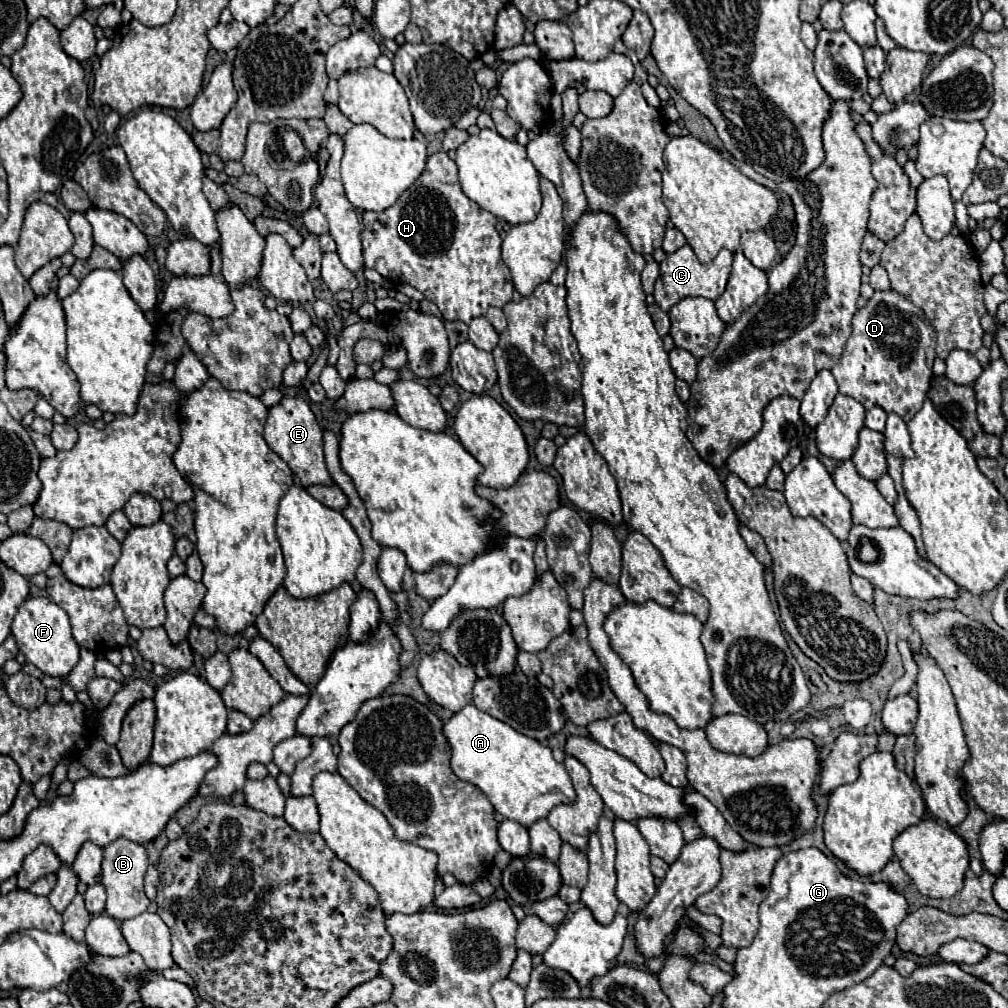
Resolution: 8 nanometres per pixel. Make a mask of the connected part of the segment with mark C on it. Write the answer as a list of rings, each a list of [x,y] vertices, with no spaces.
[[[689,245],[677,249],[675,253],[667,255],[667,259],[661,263],[661,275],[659,275],[659,279],[655,283],[655,291],[653,291],[657,305],[663,311],[669,311],[673,305],[677,305],[685,297],[705,297],[705,299],[715,301],[725,291],[727,277],[731,273],[731,261],[733,261],[733,253],[727,249],[721,249],[719,255],[707,265],[697,261],[697,257]]]

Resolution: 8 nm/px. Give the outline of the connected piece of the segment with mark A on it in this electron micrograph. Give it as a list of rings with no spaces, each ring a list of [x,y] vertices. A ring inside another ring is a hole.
[[[465,705],[461,711],[453,713],[453,717],[443,725],[443,735],[451,747],[451,769],[461,779],[475,787],[479,787],[489,801],[495,805],[495,811],[501,813],[505,819],[519,821],[521,825],[529,827],[533,821],[547,817],[555,805],[569,803],[575,799],[575,789],[571,785],[571,777],[565,771],[563,763],[557,763],[551,751],[535,739],[529,739],[517,733],[507,723],[479,711],[475,705]]]

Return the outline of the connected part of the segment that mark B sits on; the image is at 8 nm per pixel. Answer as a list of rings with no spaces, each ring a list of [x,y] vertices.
[[[117,839],[113,843],[109,843],[105,849],[103,849],[103,875],[101,875],[101,883],[105,885],[107,889],[107,907],[105,911],[119,919],[119,921],[125,921],[125,919],[131,919],[131,917],[137,917],[141,915],[147,905],[151,903],[143,891],[143,877],[145,877],[145,871],[147,871],[147,853],[145,853],[145,847],[139,845],[139,843],[133,843],[129,839]]]

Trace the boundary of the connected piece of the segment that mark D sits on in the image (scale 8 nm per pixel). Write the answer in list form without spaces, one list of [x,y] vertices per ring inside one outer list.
[[[889,289],[875,291],[867,305],[853,315],[853,333],[831,373],[837,379],[839,393],[853,397],[865,409],[879,405],[909,423],[923,407],[933,377],[933,359],[935,335],[925,313]]]

